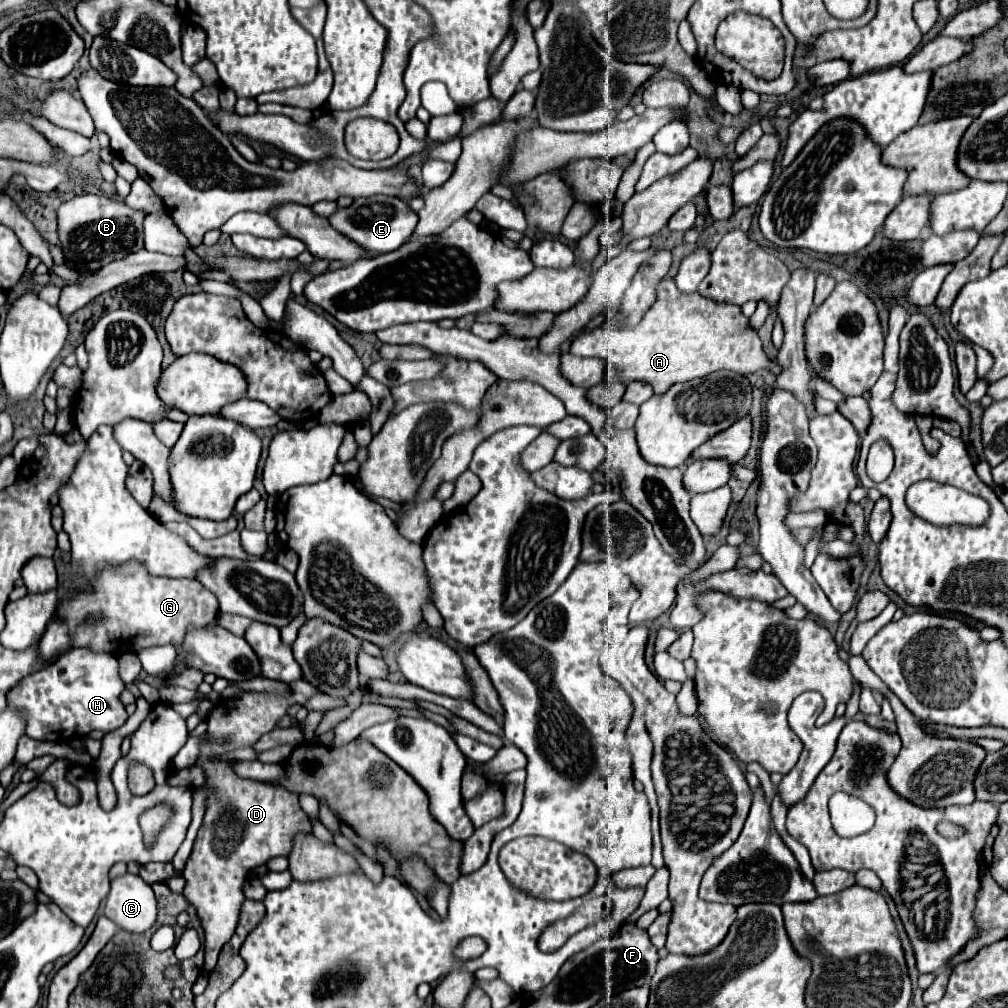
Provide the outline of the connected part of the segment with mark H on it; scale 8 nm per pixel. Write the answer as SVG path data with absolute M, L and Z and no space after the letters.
M72 649L54 665L18 681L8 693L8 705L18 705L26 713L26 735L42 741L70 741L98 729L110 733L128 719L118 695L124 691L118 673L118 661L110 653L92 653L90 649Z

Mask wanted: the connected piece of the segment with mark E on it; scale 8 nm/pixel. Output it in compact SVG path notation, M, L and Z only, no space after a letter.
M374 195L374 197L356 199L350 207L338 209L330 217L330 225L336 231L344 233L346 237L350 237L358 245L362 245L372 255L390 253L390 251L398 249L402 243L408 241L408 237L416 229L416 223L418 223L418 215L408 207L408 203L398 197L388 197L388 195Z

